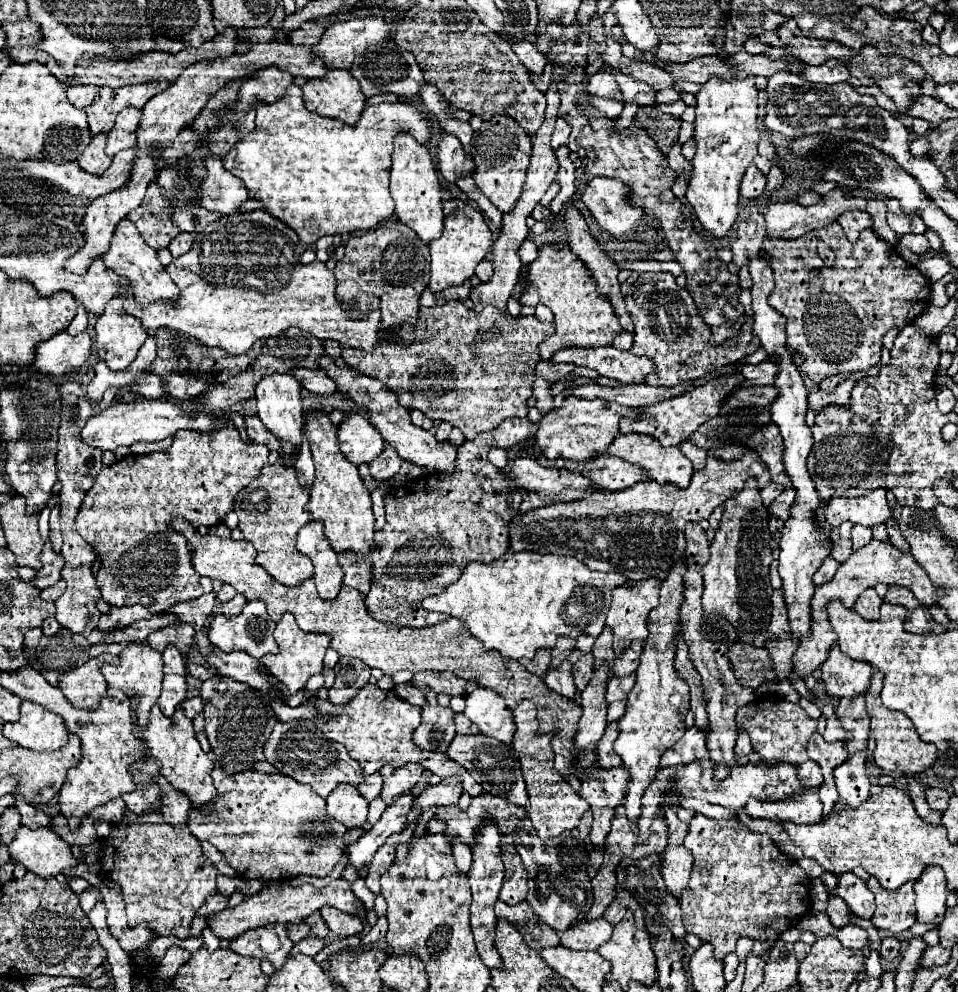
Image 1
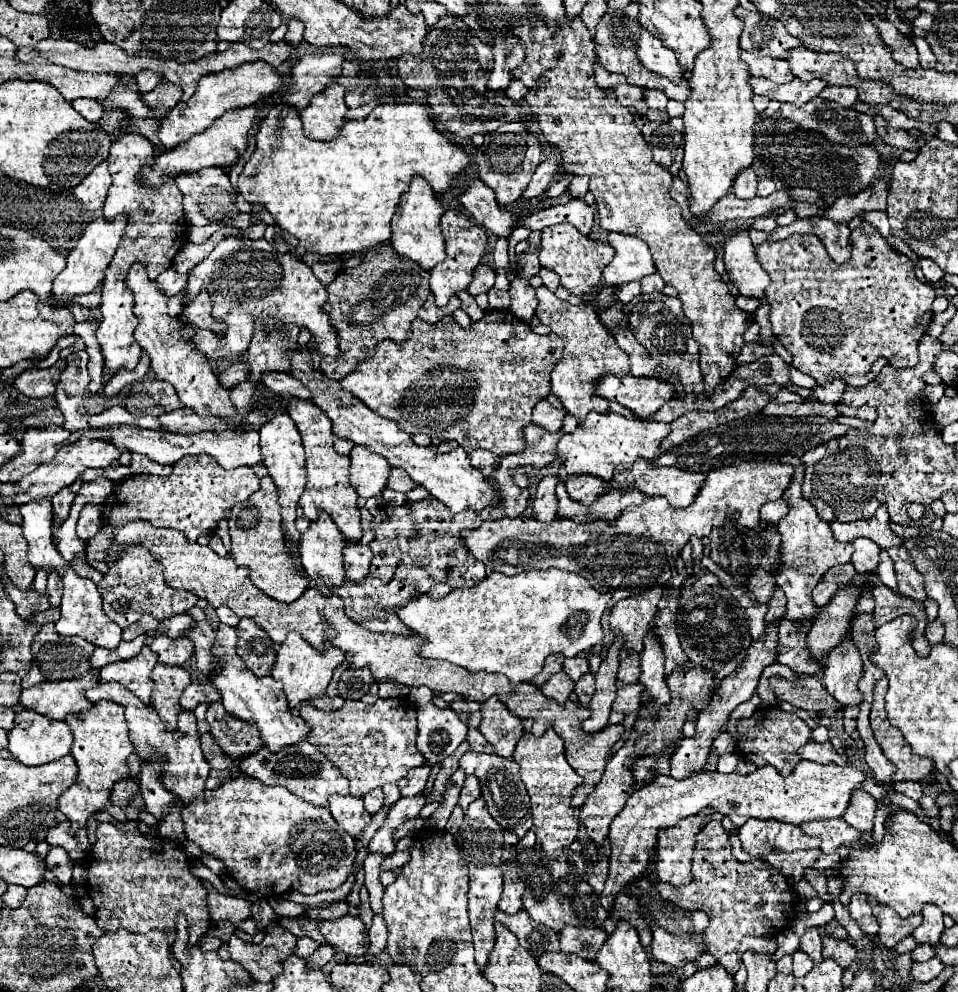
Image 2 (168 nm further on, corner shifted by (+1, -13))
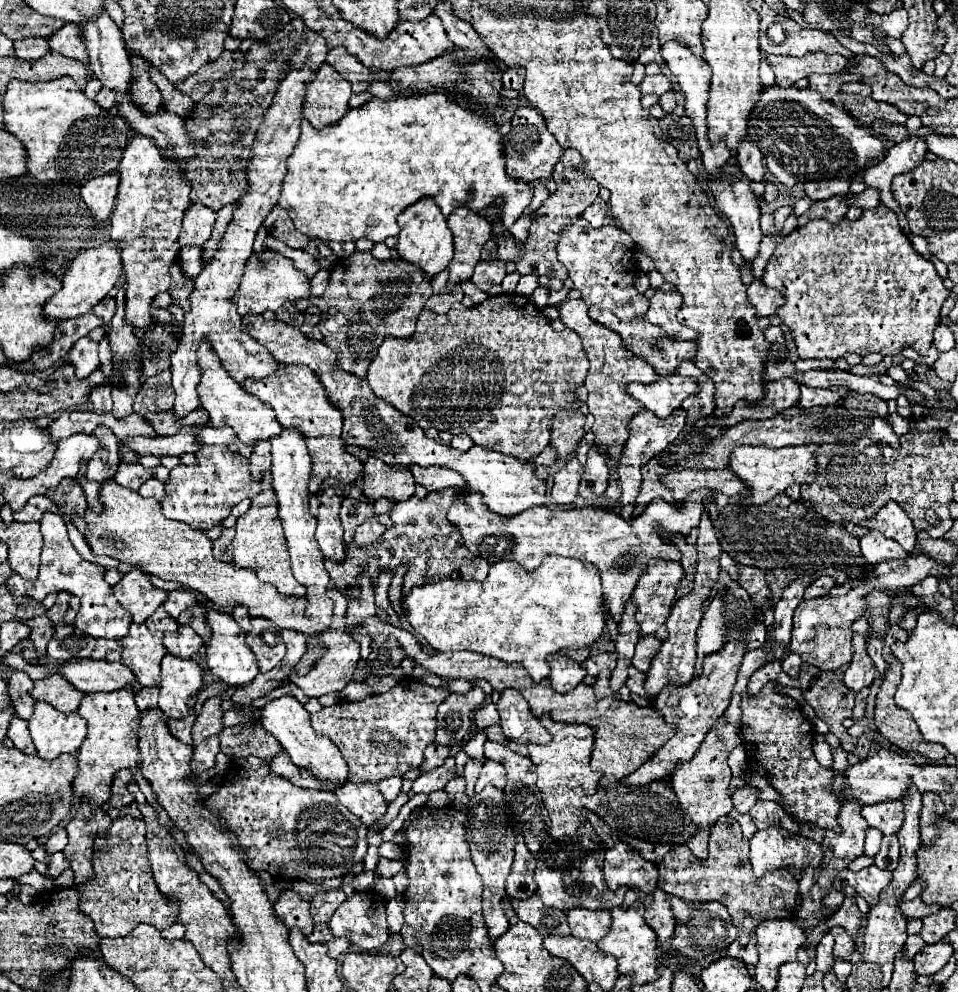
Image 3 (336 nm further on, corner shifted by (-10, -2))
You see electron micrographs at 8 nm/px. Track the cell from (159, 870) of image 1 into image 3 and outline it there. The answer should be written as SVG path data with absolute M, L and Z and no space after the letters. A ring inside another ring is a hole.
M133 816L117 818L105 834L95 838L93 872L95 878L77 884L75 890L79 892L79 910L93 920L101 938L127 936L137 924L151 924L157 930L165 930L177 920L177 904L169 902L169 898L161 898L153 880L143 819Z

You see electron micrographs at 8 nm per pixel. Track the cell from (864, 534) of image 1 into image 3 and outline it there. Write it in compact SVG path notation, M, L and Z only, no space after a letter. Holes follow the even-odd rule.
M871 530L867 536L861 538L861 552L863 552L863 556L869 564L877 564L877 562L883 562L883 560L895 560L895 558L905 558L905 552L901 550L901 544L885 538L877 530Z

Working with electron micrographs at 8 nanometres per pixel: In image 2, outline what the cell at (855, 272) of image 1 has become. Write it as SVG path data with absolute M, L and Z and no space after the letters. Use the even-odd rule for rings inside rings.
M862 223L860 227L856 227L852 231L852 261L846 263L846 265L838 265L836 261L830 259L826 247L822 245L822 241L815 235L811 234L794 234L790 235L788 239L784 241L764 241L760 247L756 247L756 257L760 261L760 265L768 271L772 283L768 285L766 289L766 295L768 295L768 301L770 301L770 323L772 323L772 331L774 335L778 337L778 341L786 347L786 351L792 355L792 365L796 365L802 373L808 373L816 379L818 385L826 385L828 381L832 379L844 379L844 377L852 377L852 375L866 375L872 371L872 365L878 357L886 357L890 361L890 365L894 367L914 367L918 363L918 341L920 337L926 333L930 321L932 321L932 301L936 299L936 289L932 285L926 285L922 283L916 275L914 275L914 263L896 253L888 243L886 239L878 233L876 227L872 227L870 223Z

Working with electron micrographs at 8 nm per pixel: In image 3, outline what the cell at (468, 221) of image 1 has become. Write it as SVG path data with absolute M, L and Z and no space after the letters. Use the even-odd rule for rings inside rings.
M459 206L447 218L447 226L455 238L455 256L449 264L449 282L465 282L479 264L481 248L491 238L491 224L477 212Z

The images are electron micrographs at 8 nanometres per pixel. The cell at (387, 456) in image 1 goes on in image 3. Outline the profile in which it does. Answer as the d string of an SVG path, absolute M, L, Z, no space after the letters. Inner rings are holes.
M413 466L411 472L415 476L415 482L425 486L427 492L435 492L443 488L461 488L461 490L467 488L467 482L455 470L445 470L445 468L421 470L421 466Z

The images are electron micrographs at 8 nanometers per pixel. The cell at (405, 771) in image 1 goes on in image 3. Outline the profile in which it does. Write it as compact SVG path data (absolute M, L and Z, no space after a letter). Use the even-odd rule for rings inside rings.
M429 744L427 748L425 748L425 760L423 760L423 764L421 764L421 770L423 772L429 772L429 770L433 770L433 768L439 768L443 762L445 762L445 758L449 756L449 746L443 746L443 744Z

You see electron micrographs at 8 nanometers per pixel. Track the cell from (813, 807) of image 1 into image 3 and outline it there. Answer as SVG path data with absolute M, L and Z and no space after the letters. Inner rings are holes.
M771 826L767 830L757 830L753 834L753 838L749 840L751 844L751 852L749 852L749 862L753 866L753 876L755 878L763 878L767 872L775 872L775 870L789 870L789 868L795 868L799 872L805 872L805 868L819 868L821 866L821 858L823 858L823 850L821 850L821 844L809 840L809 838L803 838L803 836L795 836L795 834L789 834L787 830L783 828L777 828L777 826Z

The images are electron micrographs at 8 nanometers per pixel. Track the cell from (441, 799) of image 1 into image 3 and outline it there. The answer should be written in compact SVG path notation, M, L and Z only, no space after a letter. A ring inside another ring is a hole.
M487 760L487 762L485 762L485 766L481 768L481 776L479 776L479 780L477 780L475 790L481 792L485 784L493 784L493 786L501 789L505 788L505 784L507 784L507 772L505 772L503 765L497 764L497 762L493 760Z

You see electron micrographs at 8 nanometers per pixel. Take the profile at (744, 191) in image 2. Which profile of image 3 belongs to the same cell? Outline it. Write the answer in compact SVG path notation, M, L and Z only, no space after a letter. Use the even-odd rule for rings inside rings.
M743 140L737 148L737 162L739 162L739 168L745 172L745 176L753 182L761 182L763 180L763 174L765 174L765 168L763 168L763 154L761 150L749 142L749 140Z

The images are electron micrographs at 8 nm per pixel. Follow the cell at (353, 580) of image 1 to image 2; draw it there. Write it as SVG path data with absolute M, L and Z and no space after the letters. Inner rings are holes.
M346 545L344 547L344 569L346 569L346 579L360 583L370 567L372 553L368 545Z

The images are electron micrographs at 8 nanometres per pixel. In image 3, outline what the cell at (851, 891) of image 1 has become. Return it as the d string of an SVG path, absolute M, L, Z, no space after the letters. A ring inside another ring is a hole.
M875 864L869 868L863 868L859 872L843 872L843 878L847 880L849 886L853 886L857 890L857 894L861 898L865 898L869 902L869 906L875 906L879 902L881 890L887 888L891 872L889 870L881 870Z

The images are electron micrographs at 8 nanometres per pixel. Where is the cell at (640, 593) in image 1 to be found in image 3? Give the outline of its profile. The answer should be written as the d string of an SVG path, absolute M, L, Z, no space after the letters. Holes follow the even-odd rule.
M657 558L649 560L645 572L641 574L641 578L633 590L633 600L639 606L635 618L641 626L643 636L655 636L661 640L667 638L669 632L665 628L665 622L671 614L671 606L675 602L675 594L677 594L677 588L679 588L679 582L683 580L683 576L685 576L685 572L679 562L667 562L667 560L657 560Z

